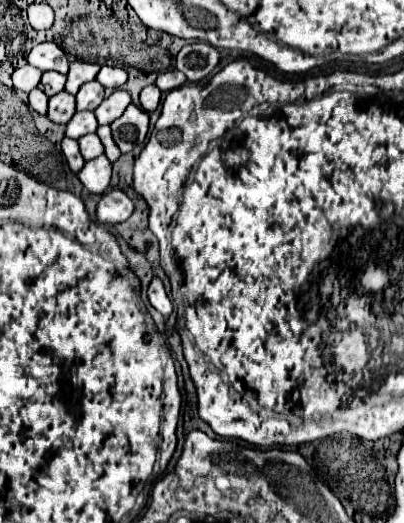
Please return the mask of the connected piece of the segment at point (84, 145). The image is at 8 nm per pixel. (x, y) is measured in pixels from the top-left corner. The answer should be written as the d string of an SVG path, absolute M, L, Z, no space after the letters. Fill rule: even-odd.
M85 135L85 137L77 139L77 143L79 143L81 155L83 155L85 161L95 159L95 157L99 157L103 153L103 145L101 145L101 141L99 141L97 135Z

